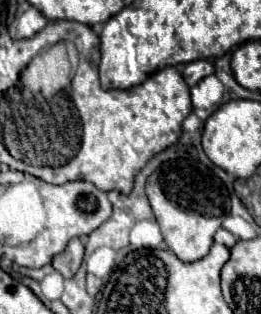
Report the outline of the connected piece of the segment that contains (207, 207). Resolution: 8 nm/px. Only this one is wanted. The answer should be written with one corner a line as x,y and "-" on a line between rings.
179,158
161,164
159,170
147,178
145,192
169,250
173,250
183,262
203,258
211,248
213,234
221,226
223,216
231,210
229,192
221,178
201,162

